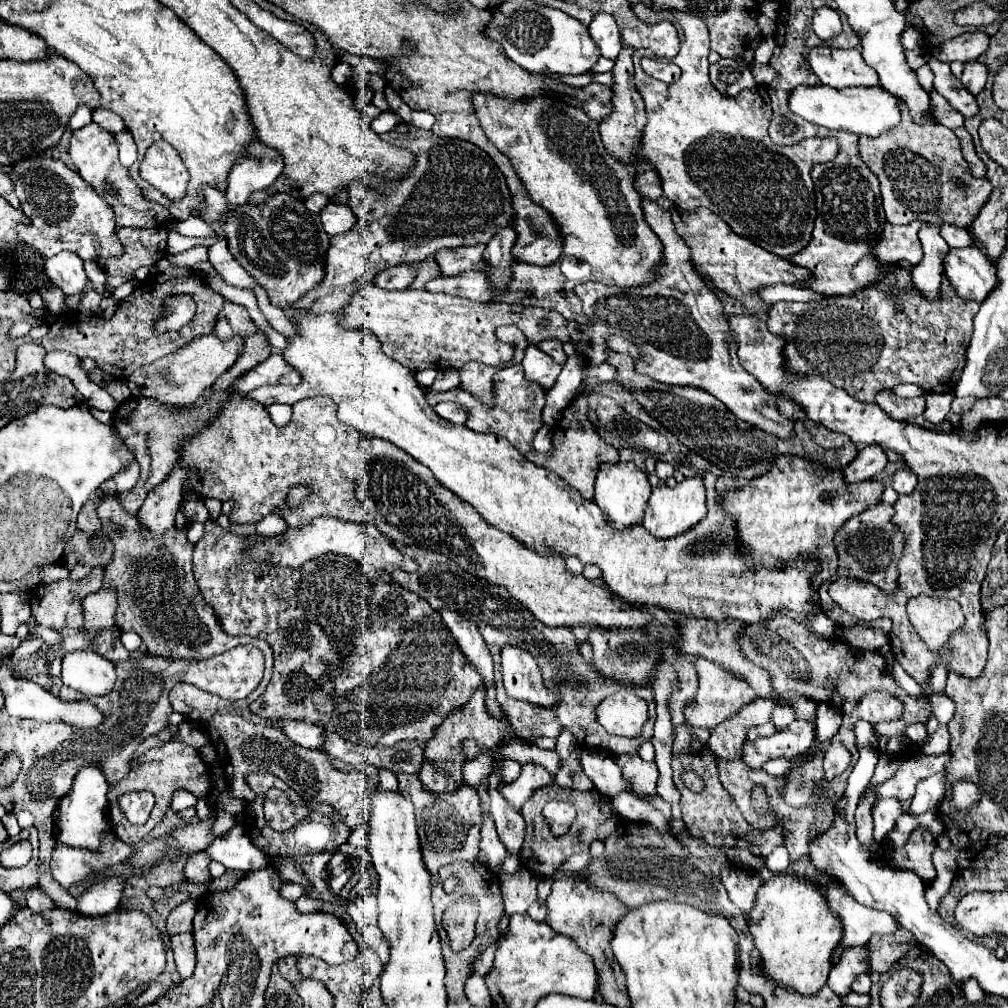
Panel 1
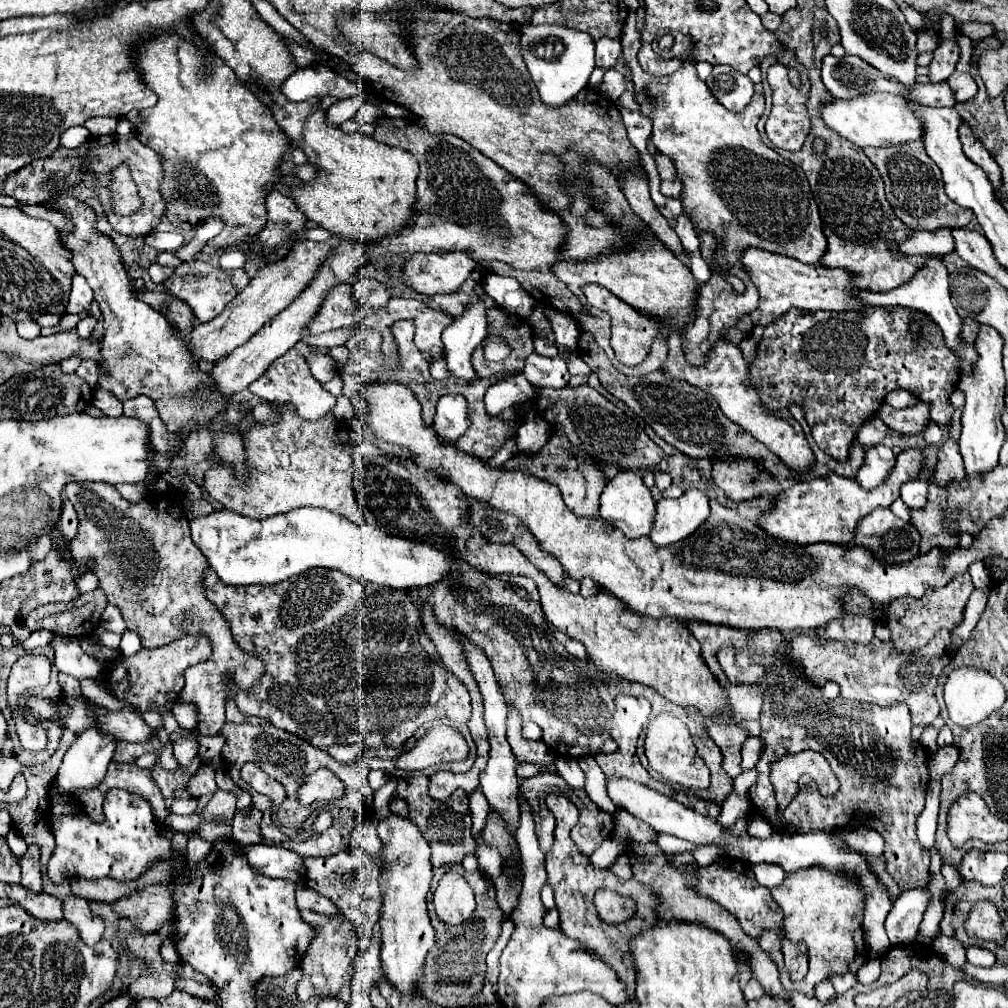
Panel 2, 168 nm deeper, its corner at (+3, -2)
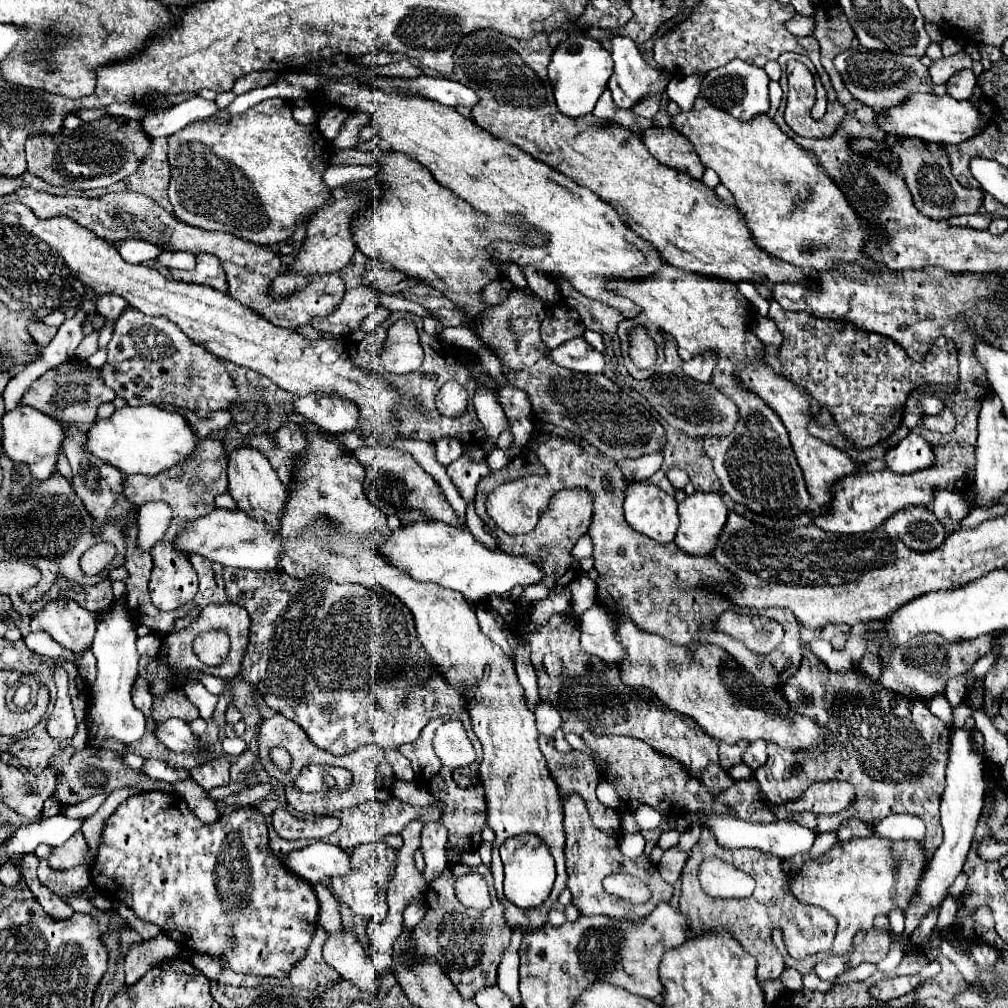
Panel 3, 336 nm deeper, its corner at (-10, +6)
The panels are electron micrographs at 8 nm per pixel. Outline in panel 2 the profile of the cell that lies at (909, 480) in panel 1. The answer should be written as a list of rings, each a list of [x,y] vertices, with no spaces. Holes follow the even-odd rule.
[[[922,480],[906,482],[900,488],[900,498],[908,508],[924,508],[926,496],[928,496],[928,482],[922,482]]]

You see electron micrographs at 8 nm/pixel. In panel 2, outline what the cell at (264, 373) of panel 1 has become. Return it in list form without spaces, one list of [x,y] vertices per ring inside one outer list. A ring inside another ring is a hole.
[[[292,348],[292,352],[286,352],[282,358],[272,362],[272,366],[256,382],[252,382],[248,386],[248,390],[252,394],[264,398],[264,400],[270,400],[270,402],[288,402],[288,404],[292,404],[296,408],[296,412],[306,420],[322,418],[336,404],[336,398],[330,392],[326,392],[320,386],[320,382],[310,374],[310,368],[306,364],[304,356],[300,356],[296,348]]]

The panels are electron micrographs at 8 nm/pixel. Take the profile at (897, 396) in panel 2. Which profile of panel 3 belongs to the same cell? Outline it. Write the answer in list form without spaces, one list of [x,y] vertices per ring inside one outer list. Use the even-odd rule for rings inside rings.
[[[925,392],[925,394],[921,394],[921,404],[923,404],[923,412],[925,414],[939,414],[943,408],[945,408],[945,404],[941,402],[941,400],[937,400],[937,398],[933,398],[933,394],[929,394],[929,392]]]

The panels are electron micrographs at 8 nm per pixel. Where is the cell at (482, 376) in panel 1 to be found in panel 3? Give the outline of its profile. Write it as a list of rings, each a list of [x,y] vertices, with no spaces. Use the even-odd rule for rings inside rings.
[[[513,290],[503,304],[489,306],[489,310],[481,314],[481,318],[477,320],[479,322],[477,330],[481,340],[499,354],[503,364],[515,370],[521,364],[533,366],[539,358],[545,356],[547,346],[541,342],[541,336],[539,336],[541,318],[545,318],[543,302],[533,298],[533,294],[527,294],[525,290]]]

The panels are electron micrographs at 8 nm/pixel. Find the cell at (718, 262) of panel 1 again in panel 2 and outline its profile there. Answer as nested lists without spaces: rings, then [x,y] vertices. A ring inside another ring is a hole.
[[[746,248],[740,256],[742,270],[750,276],[752,284],[760,292],[758,308],[750,314],[752,324],[766,326],[772,320],[780,318],[790,308],[804,308],[810,312],[816,310],[860,310],[864,304],[854,296],[850,276],[844,270],[832,270],[818,264],[804,264],[792,258],[784,258],[760,248]]]

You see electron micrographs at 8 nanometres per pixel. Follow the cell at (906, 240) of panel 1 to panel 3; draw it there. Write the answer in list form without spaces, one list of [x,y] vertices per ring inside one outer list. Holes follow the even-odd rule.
[[[971,214],[971,216],[955,216],[949,220],[951,226],[969,226],[975,230],[985,230],[989,228],[991,218],[987,214]]]

